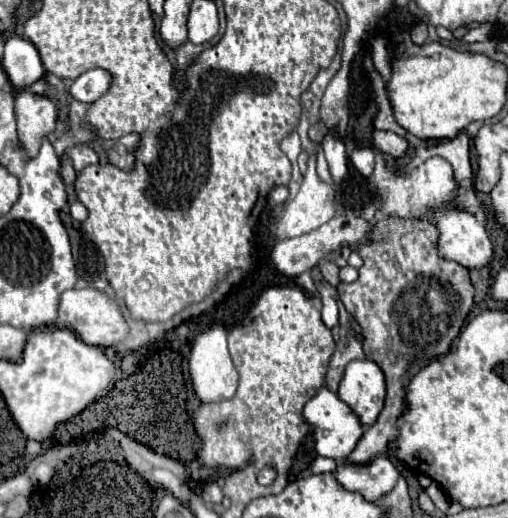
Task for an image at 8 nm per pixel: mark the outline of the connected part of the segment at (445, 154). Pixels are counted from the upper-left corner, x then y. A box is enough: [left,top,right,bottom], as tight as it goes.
[406,132,474,182]

